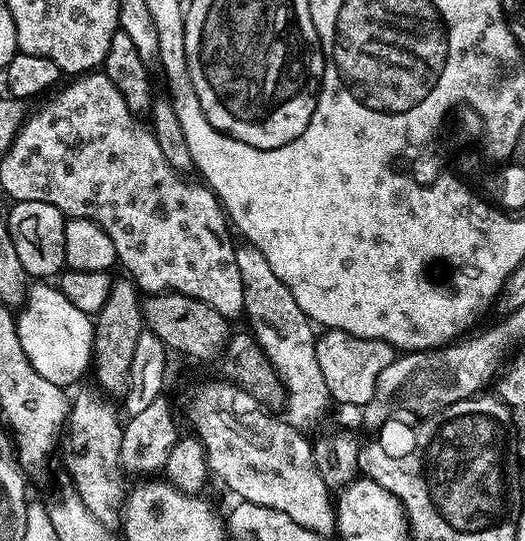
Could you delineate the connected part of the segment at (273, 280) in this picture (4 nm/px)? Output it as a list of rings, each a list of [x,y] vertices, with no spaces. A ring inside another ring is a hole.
[[[245,242],[242,245],[237,248],[235,262],[239,262],[239,274],[243,278],[244,313],[253,322],[252,335],[267,354],[267,358],[273,363],[281,376],[281,381],[285,384],[288,422],[297,429],[309,430],[309,427],[328,410],[329,406],[331,407],[327,380],[323,378],[323,373],[319,368],[316,357],[318,333],[313,333],[315,325],[309,316],[303,314],[303,310],[299,310],[299,302],[295,302],[295,294],[291,294],[291,290],[282,282],[279,274],[275,274],[275,270],[271,270],[271,262],[267,262],[267,258],[252,244]]]

